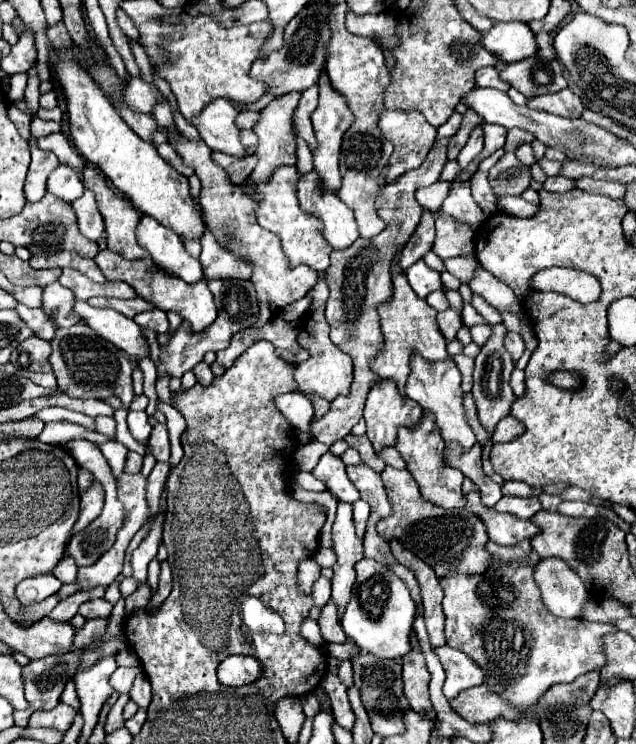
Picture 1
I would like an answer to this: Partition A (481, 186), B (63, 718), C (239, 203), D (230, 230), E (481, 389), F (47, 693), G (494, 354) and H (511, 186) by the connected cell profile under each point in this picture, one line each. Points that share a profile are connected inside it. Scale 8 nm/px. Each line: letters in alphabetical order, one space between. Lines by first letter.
A
B
C D
E G
F
H

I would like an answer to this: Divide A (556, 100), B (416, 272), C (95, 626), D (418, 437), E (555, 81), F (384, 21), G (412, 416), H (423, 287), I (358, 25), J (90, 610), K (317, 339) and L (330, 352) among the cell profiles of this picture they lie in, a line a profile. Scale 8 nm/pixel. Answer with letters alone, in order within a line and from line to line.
A
B H
C
D
E
F I
G
J
K L

